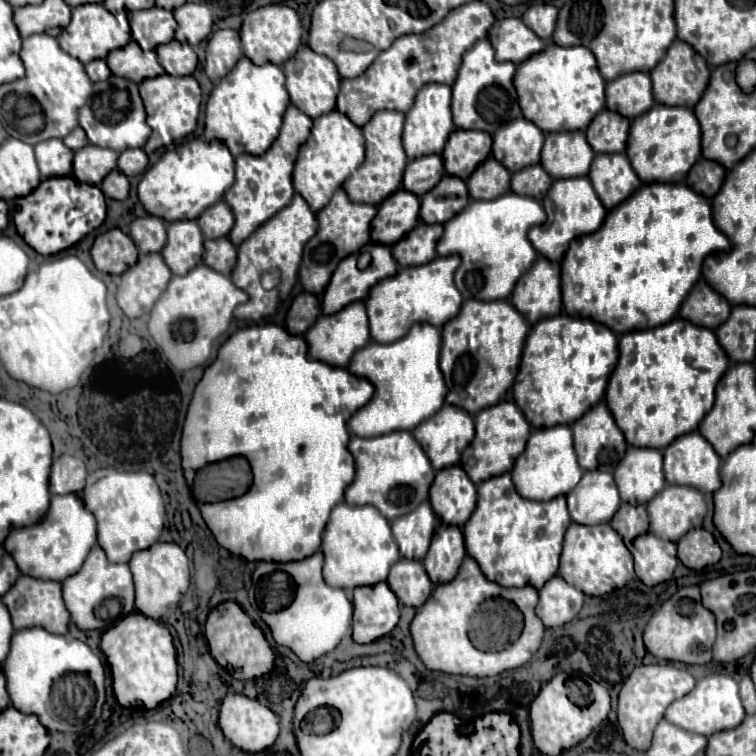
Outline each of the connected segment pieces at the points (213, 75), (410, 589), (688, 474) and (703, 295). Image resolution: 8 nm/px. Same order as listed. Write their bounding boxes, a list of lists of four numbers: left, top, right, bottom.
[[205,29,243,81],[387,559,433,607],[663,433,721,493],[679,279,731,329]]

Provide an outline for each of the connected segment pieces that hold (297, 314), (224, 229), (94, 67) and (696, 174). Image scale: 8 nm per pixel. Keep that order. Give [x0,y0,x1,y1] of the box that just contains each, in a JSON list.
[[285,293,321,335],[197,201,233,239],[85,59,111,81],[687,159,725,199]]

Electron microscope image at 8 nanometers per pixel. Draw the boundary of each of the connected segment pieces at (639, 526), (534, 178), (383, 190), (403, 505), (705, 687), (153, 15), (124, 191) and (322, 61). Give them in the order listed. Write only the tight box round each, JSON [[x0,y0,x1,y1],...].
[[611,503,649,543],[511,165,553,201],[343,111,407,205],[345,431,435,521],[665,673,745,737],[131,7,177,47],[101,169,129,199],[283,47,341,119]]

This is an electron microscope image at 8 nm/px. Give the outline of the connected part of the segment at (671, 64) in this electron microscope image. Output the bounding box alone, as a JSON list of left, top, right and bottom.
[651,41,709,109]

